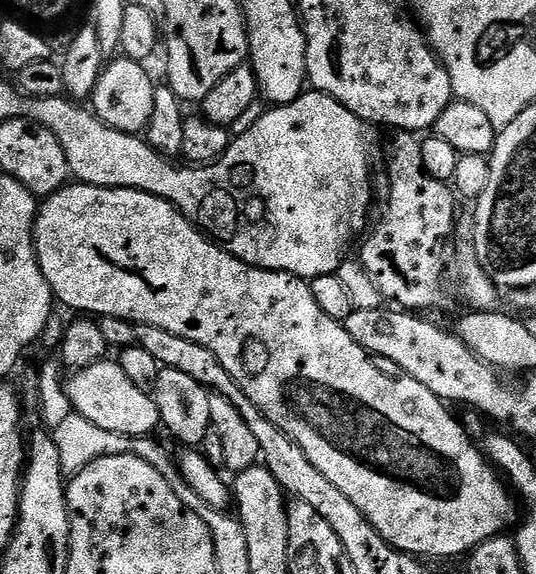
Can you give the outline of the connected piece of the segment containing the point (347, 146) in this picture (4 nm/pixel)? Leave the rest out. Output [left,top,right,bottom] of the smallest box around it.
[43,91,378,279]

